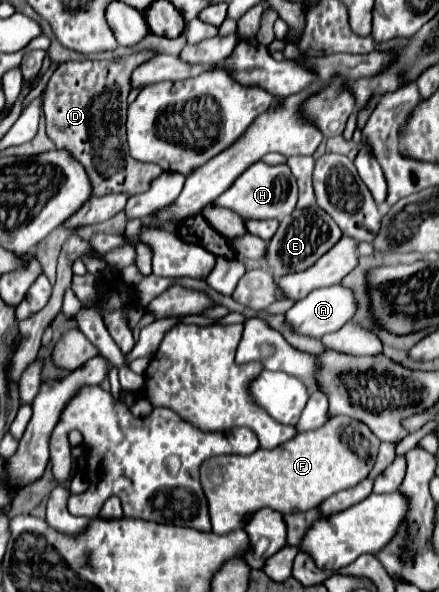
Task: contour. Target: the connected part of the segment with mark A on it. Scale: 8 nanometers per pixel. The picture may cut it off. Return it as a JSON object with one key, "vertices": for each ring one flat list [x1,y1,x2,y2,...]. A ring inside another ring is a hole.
{"vertices":[[342,284,312,290,304,300,298,300,286,318,294,330,322,338,326,332,340,330,356,314,356,296,352,288]]}

